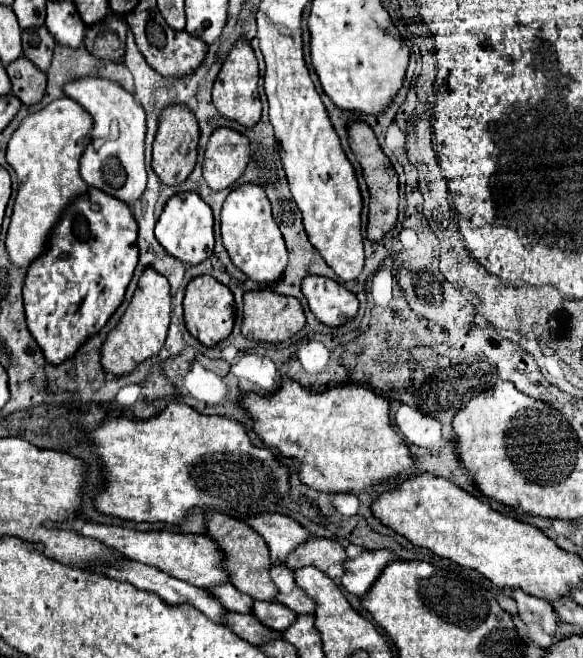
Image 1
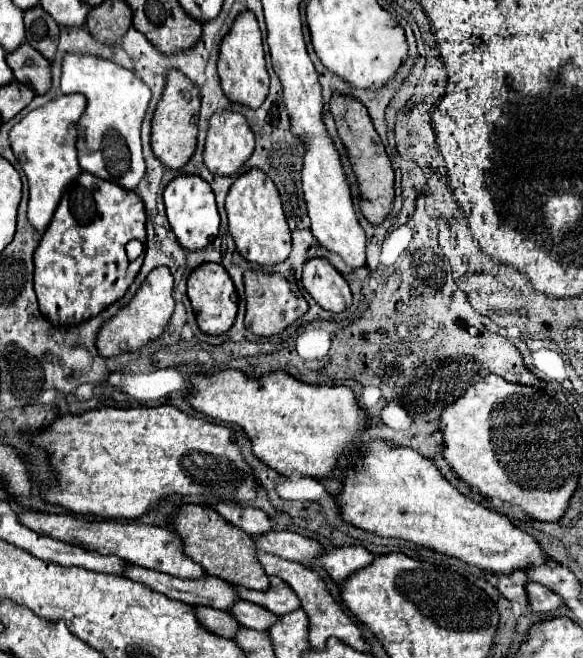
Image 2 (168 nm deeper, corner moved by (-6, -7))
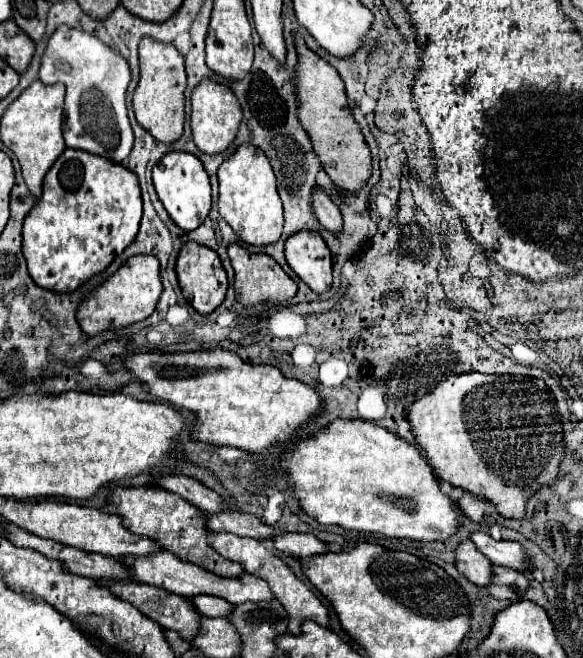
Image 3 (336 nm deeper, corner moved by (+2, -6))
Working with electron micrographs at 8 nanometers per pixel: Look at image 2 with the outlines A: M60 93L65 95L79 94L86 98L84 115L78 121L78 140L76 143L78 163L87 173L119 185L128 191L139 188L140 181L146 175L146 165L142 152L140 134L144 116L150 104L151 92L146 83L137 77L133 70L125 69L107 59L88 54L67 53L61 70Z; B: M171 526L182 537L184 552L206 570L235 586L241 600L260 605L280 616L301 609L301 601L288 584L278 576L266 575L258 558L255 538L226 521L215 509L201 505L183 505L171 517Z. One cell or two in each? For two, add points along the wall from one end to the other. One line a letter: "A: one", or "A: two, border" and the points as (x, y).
A: one
B: two, border (269, 576), (269, 584), (265, 590), (253, 590), (239, 585), (235, 586)

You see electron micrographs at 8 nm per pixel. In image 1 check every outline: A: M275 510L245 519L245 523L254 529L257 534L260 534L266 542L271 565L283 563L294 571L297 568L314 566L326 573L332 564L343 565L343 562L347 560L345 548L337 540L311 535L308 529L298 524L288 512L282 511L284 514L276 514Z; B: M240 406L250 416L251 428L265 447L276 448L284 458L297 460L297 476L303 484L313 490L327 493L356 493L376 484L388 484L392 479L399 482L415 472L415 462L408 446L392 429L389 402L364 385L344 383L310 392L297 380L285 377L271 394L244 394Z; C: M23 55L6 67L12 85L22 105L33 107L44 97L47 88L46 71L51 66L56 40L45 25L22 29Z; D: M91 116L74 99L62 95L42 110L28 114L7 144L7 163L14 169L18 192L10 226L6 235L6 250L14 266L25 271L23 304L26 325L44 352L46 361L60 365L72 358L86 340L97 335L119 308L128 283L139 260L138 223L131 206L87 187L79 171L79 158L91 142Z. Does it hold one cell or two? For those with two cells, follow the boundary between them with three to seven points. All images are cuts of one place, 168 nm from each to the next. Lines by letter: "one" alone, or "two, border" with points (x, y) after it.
A: two, border (311, 536), (300, 545), (295, 546), (283, 562)
B: one
C: two, border (23, 55), (34, 64), (45, 72)
D: two, border (87, 187), (65, 206), (47, 236), (45, 248), (29, 264), (26, 271)

